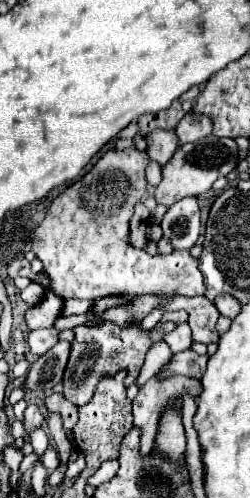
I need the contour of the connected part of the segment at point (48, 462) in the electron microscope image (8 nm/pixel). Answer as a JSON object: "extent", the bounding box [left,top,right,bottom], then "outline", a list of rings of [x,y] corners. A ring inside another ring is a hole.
{"extent":[41,445,59,473],"outline":[[[51,445],[45,449],[45,453],[43,453],[43,457],[41,457],[41,463],[45,465],[45,469],[47,469],[49,473],[57,469],[57,465],[59,465],[59,455],[57,455],[57,451],[55,451]]]}

